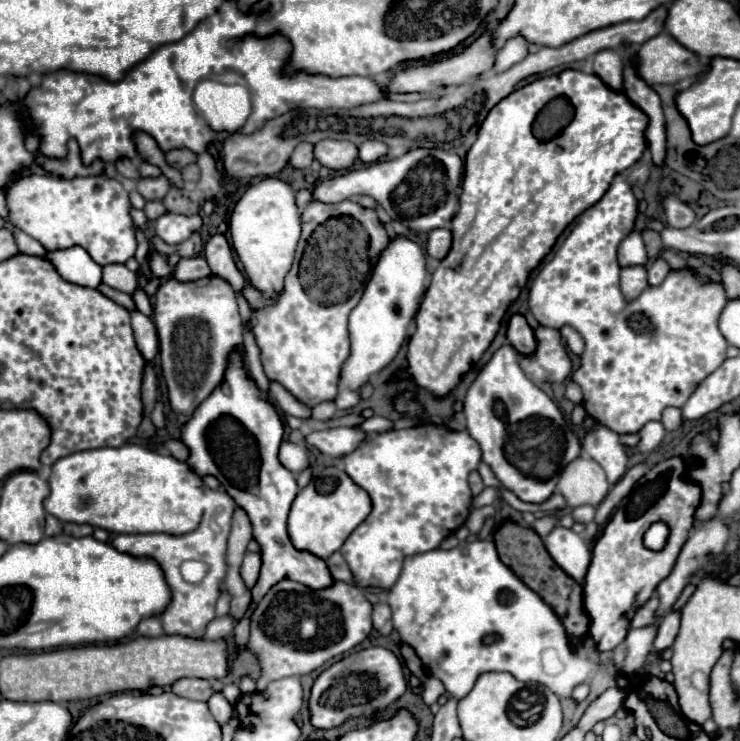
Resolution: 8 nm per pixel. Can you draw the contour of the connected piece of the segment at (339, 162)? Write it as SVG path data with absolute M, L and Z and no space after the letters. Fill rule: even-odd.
M324 139L314 145L314 157L320 161L320 165L340 171L350 169L358 157L358 147L350 141L336 141L336 139Z

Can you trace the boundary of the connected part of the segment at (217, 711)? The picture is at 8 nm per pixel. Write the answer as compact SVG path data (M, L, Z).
M214 693L214 695L208 699L208 707L210 707L214 719L216 719L220 725L224 725L224 723L232 717L232 711L234 711L232 703L228 703L222 693Z

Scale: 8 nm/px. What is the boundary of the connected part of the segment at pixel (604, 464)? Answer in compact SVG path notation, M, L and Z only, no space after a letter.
M598 425L594 431L584 437L584 453L592 457L606 471L610 485L618 483L628 469L628 457L624 447L618 441L618 433L612 433L608 427Z

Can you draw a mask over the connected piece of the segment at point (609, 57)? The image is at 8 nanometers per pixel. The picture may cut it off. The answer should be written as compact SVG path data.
M602 49L594 55L592 71L612 89L622 89L622 59L614 49Z

